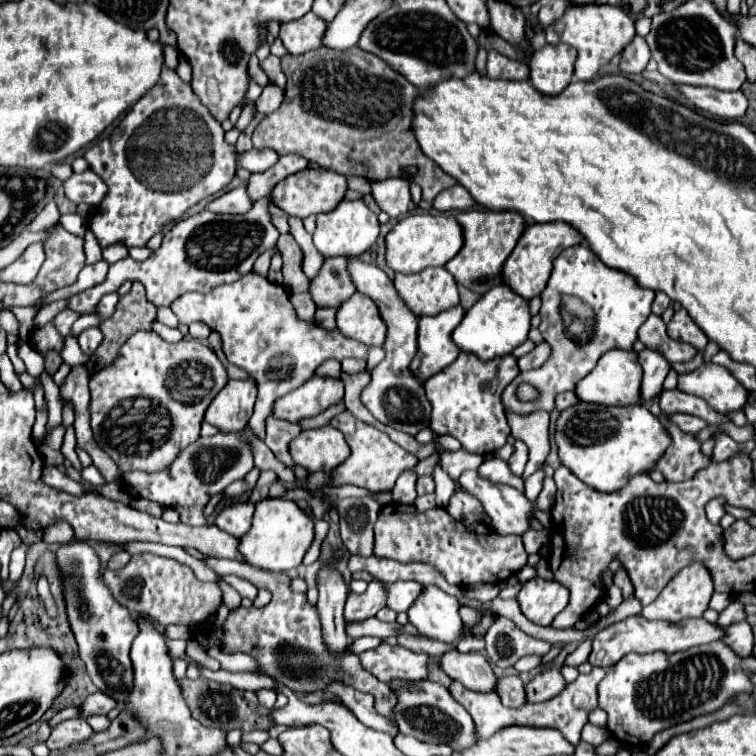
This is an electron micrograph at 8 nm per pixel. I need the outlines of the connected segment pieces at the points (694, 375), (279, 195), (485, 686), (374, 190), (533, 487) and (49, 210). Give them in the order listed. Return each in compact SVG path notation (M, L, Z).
M705 364L689 374L681 374L677 388L703 398L721 414L739 410L747 402L747 390L733 378L733 374L729 374L727 368L717 364Z
M305 168L301 172L295 172L291 176L287 176L285 180L281 180L273 192L273 204L279 206L285 214L289 216L297 216L297 218L307 218L311 214L319 214L319 212L327 212L331 208L335 208L335 204L339 204L339 200L343 198L343 192L347 188L345 176L331 172L331 170L315 170L315 168Z
M457 650L441 656L443 670L463 686L475 692L495 692L497 676L489 660L479 652L461 654Z
M397 176L387 180L375 180L369 184L371 184L371 194L375 202L391 218L401 218L415 210L415 202L409 194L409 182L405 178Z
M537 470L533 476L525 480L525 494L529 496L531 502L535 502L541 492L541 484L543 484L543 470Z
M49 202L41 212L39 212L39 216L31 222L31 226L29 226L29 230L33 230L33 232L39 232L41 228L45 228L45 226L51 226L51 224L57 224L59 222L59 216L61 216L61 212L59 212L59 208L57 208L57 204L55 202Z

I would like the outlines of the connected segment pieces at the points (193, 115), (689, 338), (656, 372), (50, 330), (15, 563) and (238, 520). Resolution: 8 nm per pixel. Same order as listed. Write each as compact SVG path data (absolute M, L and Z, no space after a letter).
M163 68L155 88L123 116L111 136L89 146L83 158L109 186L105 200L95 212L91 210L89 216L89 228L101 246L109 246L117 240L125 242L125 246L145 246L155 232L161 232L165 224L181 218L193 204L227 188L237 172L237 148L225 142L225 130L195 96L193 88L169 68Z
M683 308L677 310L675 316L671 318L671 322L667 324L667 334L673 340L681 340L681 342L695 346L697 350L703 350L709 342L709 338L701 332L701 328L689 318L687 310L683 310Z
M649 348L639 352L639 364L643 368L643 382L641 382L641 400L651 400L661 394L663 380L669 372L669 364L657 352Z
M49 322L47 326L33 330L33 334L31 334L31 346L33 346L41 356L45 356L47 350L57 350L57 352L61 352L61 348L63 348L63 336L59 336L59 332L55 332L53 324Z
M21 545L11 554L9 563L9 579L14 583L19 580L23 573L27 550L28 547L26 545Z
M241 502L241 504L231 504L221 510L221 514L215 518L215 526L219 526L223 532L243 538L253 524L253 504L251 502Z

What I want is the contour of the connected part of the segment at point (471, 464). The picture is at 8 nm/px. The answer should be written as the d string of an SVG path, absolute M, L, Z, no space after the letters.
M463 450L441 454L441 466L453 480L457 480L467 470L477 470L481 462L483 456L471 456L471 452L463 452Z

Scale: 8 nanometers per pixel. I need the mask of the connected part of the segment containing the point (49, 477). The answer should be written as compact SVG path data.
M49 464L43 466L43 482L47 486L53 486L53 488L63 490L63 492L69 492L69 494L77 494L77 496L83 494L81 492L81 484L77 484L75 480L71 480L65 474L61 474L55 466L49 466Z

